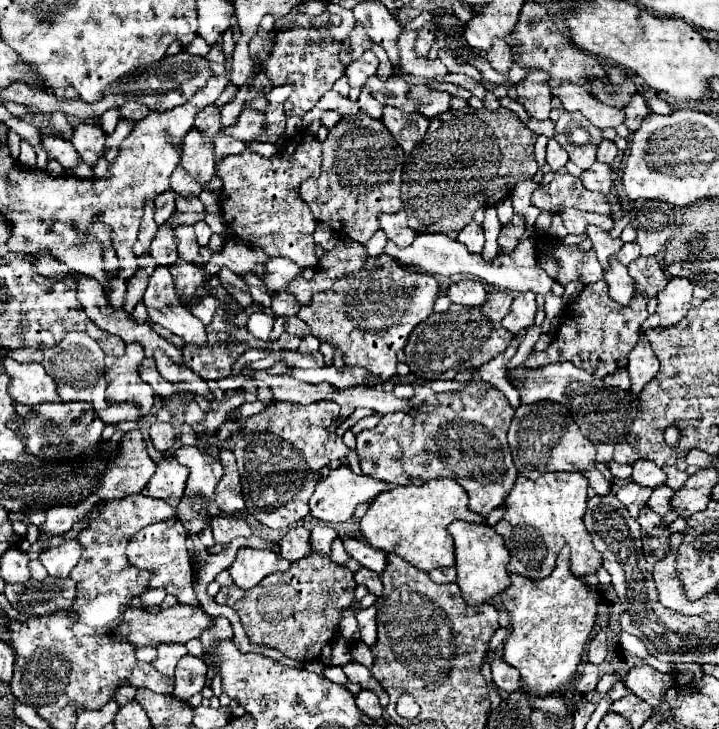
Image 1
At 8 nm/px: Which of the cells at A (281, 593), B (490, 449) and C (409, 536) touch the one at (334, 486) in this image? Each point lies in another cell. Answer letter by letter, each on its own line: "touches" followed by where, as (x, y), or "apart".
A: apart
B: touches (377, 479)
C: touches (381, 492)

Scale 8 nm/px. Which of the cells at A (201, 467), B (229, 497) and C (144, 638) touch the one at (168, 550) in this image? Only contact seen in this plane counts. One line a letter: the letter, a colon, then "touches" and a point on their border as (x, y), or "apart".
A: touches (182, 524)
B: apart
C: touches (188, 604)

